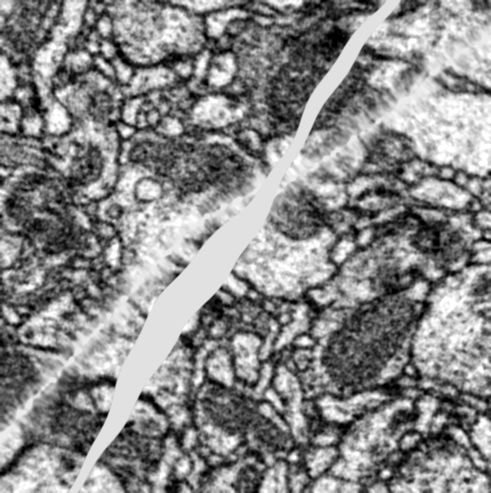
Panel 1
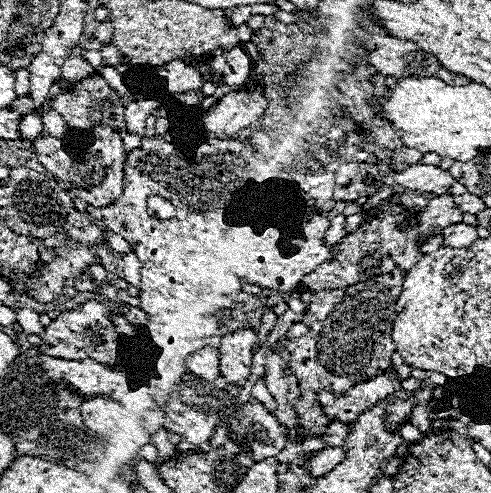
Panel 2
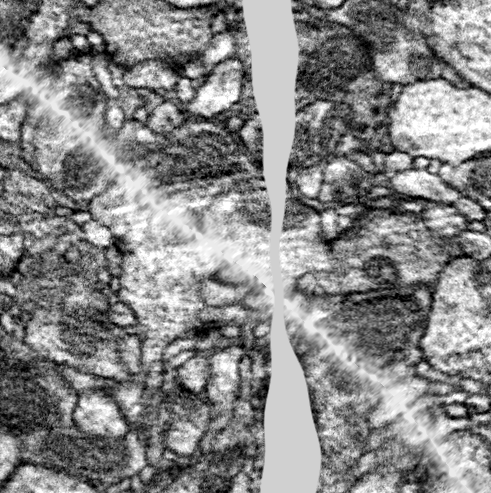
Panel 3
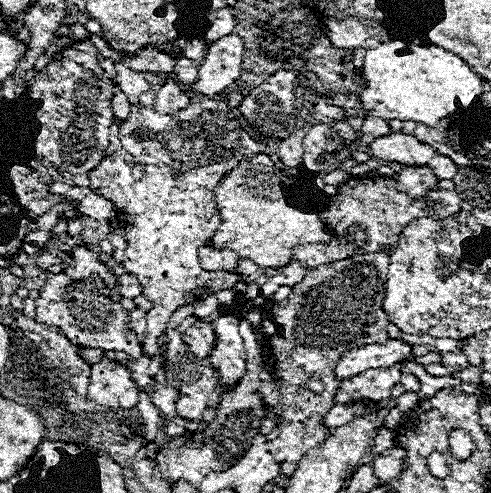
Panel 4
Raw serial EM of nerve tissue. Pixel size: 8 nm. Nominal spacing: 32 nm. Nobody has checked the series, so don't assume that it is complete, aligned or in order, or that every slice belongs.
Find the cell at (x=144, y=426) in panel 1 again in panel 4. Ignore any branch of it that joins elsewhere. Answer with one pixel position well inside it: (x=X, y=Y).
(x=111, y=386)

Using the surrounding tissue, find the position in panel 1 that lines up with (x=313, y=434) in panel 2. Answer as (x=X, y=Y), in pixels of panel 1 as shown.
(x=314, y=434)

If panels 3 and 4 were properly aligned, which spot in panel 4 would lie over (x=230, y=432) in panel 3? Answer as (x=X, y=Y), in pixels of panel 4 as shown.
(x=242, y=395)

